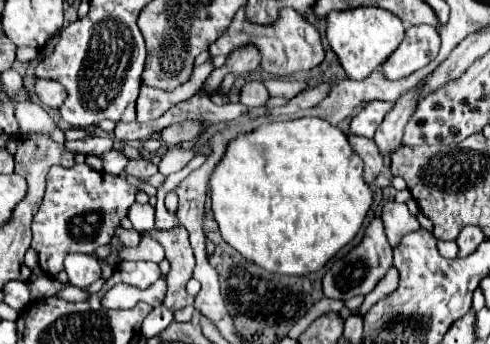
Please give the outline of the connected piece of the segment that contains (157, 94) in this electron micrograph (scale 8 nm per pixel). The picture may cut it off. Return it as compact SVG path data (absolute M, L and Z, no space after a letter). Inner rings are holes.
M209 58L201 66L195 66L191 80L185 82L183 86L179 86L173 92L167 92L167 90L161 90L161 88L151 88L151 86L143 84L139 98L137 98L137 122L155 120L159 116L163 116L175 104L189 100L201 88L205 78L213 72L213 68L215 68L213 58Z

